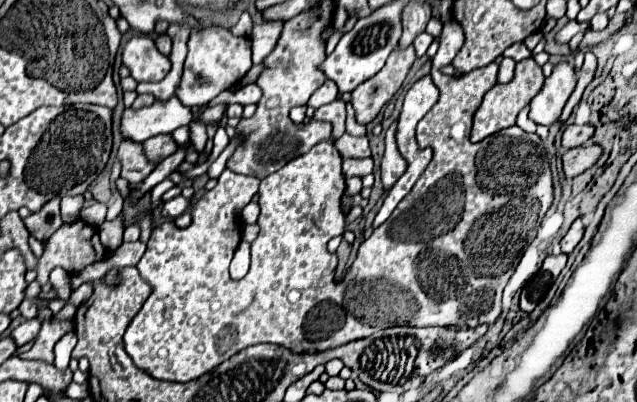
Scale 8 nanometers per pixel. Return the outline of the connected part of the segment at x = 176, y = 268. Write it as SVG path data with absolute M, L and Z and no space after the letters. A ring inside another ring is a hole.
M451 20L443 24L441 44L431 68L433 82L437 84L441 96L427 112L427 118L417 124L415 132L419 148L433 148L433 160L423 172L423 178L417 180L387 222L375 228L369 240L359 246L355 262L341 282L335 280L338 257L336 253L331 256L325 250L327 242L343 234L345 226L342 210L345 176L341 172L341 154L331 140L323 140L307 154L287 162L281 170L263 178L261 186L255 176L225 170L219 176L217 186L207 190L191 210L191 226L177 228L173 220L159 224L147 242L147 252L137 264L141 278L153 288L153 292L123 336L125 350L133 358L135 366L151 372L151 376L159 380L189 382L229 360L239 350L261 342L281 344L293 352L319 352L371 336L377 330L397 324L471 328L479 324L493 324L501 314L503 290L515 272L521 254L535 238L545 212L553 204L553 174L543 142L537 140L539 136L527 134L519 126L505 128L481 142L471 142L469 138L457 142L451 136L451 128L457 122L463 122L467 130L471 130L475 110L483 102L485 92L497 84L499 70L499 64L491 62L489 66L463 74L461 78L445 76L441 68L453 62L461 46L463 30L459 22ZM257 188L261 194L261 232L251 244L251 268L245 278L231 280L229 262L238 240L241 240L239 212L251 202ZM423 256L427 256L427 282L419 282L419 262Z

